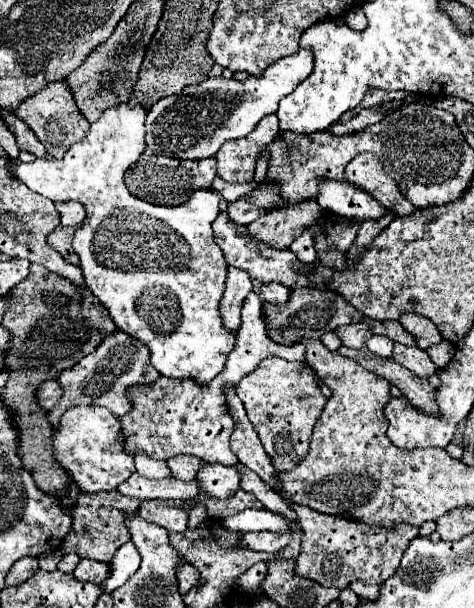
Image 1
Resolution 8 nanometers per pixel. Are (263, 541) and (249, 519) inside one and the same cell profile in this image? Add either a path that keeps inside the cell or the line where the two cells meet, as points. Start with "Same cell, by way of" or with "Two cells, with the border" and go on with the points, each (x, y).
Two cells, with the border (242, 533), (257, 533), (269, 531), (281, 535), (291, 528)

